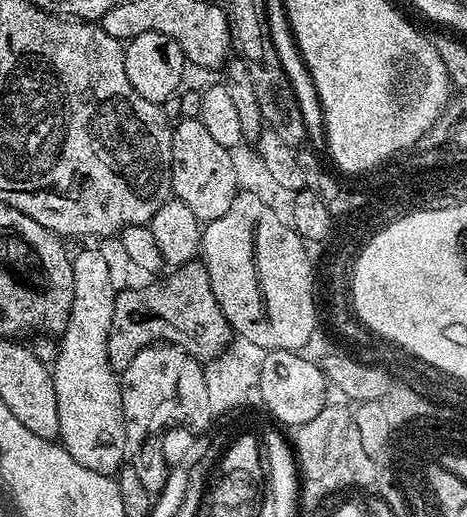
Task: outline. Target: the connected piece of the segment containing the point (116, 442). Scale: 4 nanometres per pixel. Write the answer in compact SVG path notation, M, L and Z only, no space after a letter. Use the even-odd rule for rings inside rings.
M97 247L75 254L70 268L70 288L70 313L58 344L58 357L52 363L60 443L80 466L91 470L122 468L127 459L122 386L119 373L108 358L108 334L119 291L112 288L107 263Z

